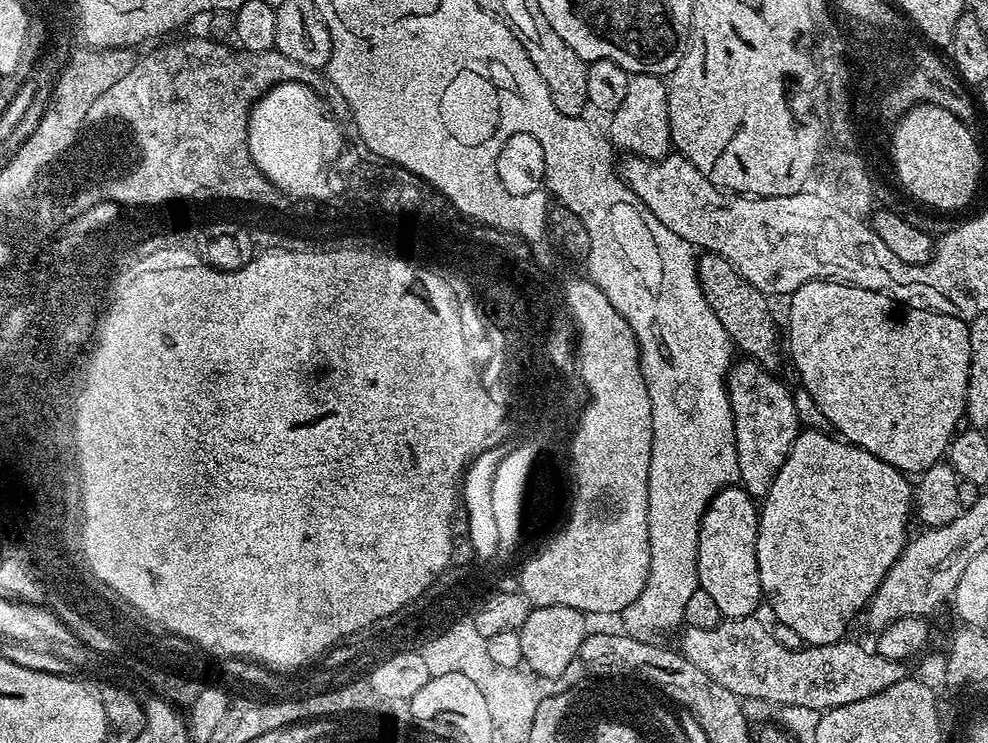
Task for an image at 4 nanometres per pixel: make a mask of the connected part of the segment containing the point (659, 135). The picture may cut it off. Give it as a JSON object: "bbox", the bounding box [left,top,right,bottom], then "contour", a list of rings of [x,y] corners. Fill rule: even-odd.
{"bbox":[607,74,673,160],"contour":[[[642,74],[629,75],[622,106],[610,113],[607,139],[613,149],[621,148],[628,156],[640,156],[644,160],[660,160],[669,155],[673,147],[668,113],[668,85],[659,76]]]}

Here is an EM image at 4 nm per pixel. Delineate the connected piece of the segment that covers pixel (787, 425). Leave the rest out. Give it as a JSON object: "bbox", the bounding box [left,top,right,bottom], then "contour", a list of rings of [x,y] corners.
{"bbox":[728,358,802,498],"contour":[[[740,358],[728,369],[728,397],[730,410],[734,418],[734,442],[736,443],[736,457],[740,471],[739,483],[754,498],[767,496],[778,470],[786,462],[790,450],[794,446],[797,436],[802,431],[800,425],[800,412],[796,409],[796,400],[792,392],[779,380],[779,375],[773,374],[763,368],[757,360]]]}

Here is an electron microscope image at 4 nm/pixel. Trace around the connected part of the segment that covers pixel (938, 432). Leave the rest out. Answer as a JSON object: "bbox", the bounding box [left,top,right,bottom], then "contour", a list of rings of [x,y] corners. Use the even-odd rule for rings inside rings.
{"bbox":[786,280,970,474],"contour":[[[811,280],[797,292],[792,293],[788,304],[788,336],[786,332],[786,352],[792,355],[792,364],[800,375],[800,384],[808,391],[812,404],[837,428],[843,439],[858,448],[865,448],[870,454],[882,458],[890,466],[905,474],[921,474],[929,471],[936,459],[947,453],[948,445],[958,431],[956,423],[964,416],[964,403],[968,393],[968,375],[970,374],[970,334],[968,324],[963,320],[947,316],[941,312],[928,312],[924,308],[909,307],[908,312],[896,312],[897,305],[892,297],[882,292],[871,292],[857,284],[842,284],[839,280]]]}

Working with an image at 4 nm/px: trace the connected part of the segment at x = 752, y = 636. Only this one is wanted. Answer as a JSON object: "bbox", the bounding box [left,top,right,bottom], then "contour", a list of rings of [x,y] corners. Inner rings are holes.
{"bbox":[678,615,907,712],"contour":[[[751,615],[741,620],[723,619],[713,629],[685,627],[678,651],[694,662],[698,670],[710,674],[718,686],[726,686],[730,694],[777,707],[801,706],[825,712],[870,698],[907,679],[907,665],[903,661],[885,660],[850,638],[789,649],[757,618]]]}

